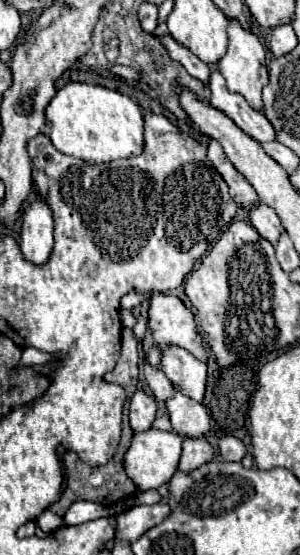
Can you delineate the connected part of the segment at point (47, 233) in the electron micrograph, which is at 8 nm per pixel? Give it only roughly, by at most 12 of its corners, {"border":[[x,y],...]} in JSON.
{"border":[[37,197],[23,213],[23,257],[41,267],[53,251],[51,209]]}

